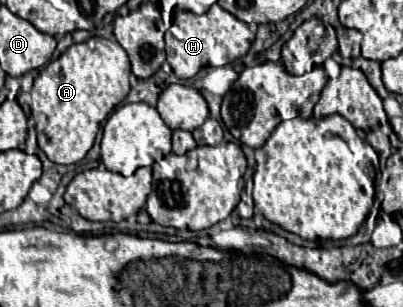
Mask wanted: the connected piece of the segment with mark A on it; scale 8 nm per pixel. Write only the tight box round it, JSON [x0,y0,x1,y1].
[30,37,130,163]

